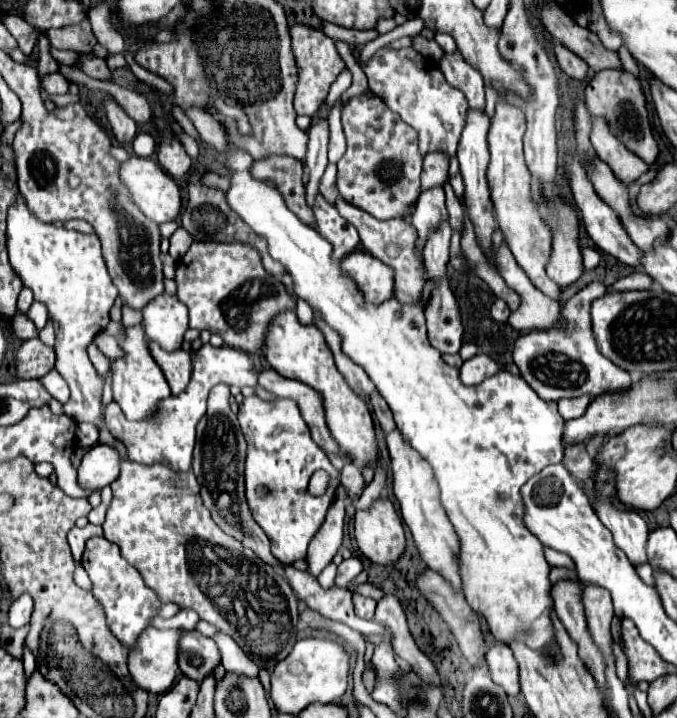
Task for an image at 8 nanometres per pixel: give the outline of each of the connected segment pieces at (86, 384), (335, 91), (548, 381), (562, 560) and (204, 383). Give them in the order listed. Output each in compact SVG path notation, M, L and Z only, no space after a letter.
M18 197L16 205L8 209L6 249L16 275L22 279L24 287L32 289L34 301L46 305L50 321L54 323L56 371L70 387L70 399L64 405L64 413L76 423L92 423L100 429L104 375L96 373L86 347L106 329L118 289L108 275L98 237L94 233L84 235L42 223L28 211L24 199Z
M346 68L340 75L337 77L336 81L332 83L328 96L326 98L325 104L328 108L328 114L330 113L332 107L334 106L337 99L346 91L352 83L352 74Z
M590 283L582 291L578 291L572 299L564 303L564 319L566 329L552 331L530 331L522 335L514 345L514 363L518 365L522 377L534 387L534 391L546 401L558 401L562 397L598 397L602 393L622 393L622 389L630 389L634 385L632 375L622 371L618 365L610 363L610 359L602 357L596 347L592 323L590 323L590 305L606 293L604 283Z
M546 547L546 561L552 567L568 567L568 569L574 569L574 561L566 553L558 553L558 551L548 549L548 547Z
M202 345L202 349L192 351L194 371L192 381L184 393L176 397L166 397L158 403L158 411L152 415L150 421L126 421L120 405L110 401L104 411L104 423L108 431L126 445L128 459L142 463L142 465L166 465L172 471L190 471L192 469L192 451L196 439L196 423L206 413L206 399L214 385L238 385L238 387L256 387L258 371L252 359L234 347L212 347Z

